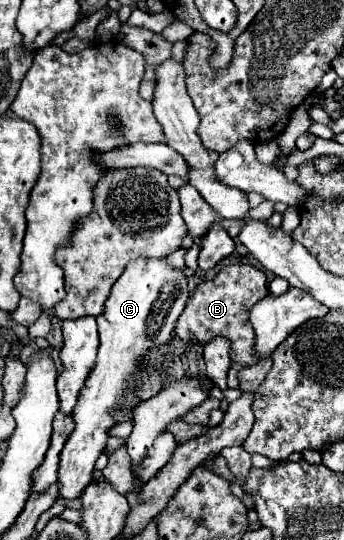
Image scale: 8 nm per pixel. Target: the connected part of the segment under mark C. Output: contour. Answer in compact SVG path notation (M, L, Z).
M136 258L136 260L132 260L126 266L126 270L122 272L122 276L118 278L118 282L112 286L112 292L104 304L104 312L98 316L100 348L98 348L94 372L90 372L90 376L86 380L86 388L82 390L82 396L78 398L78 404L72 412L76 428L60 452L58 482L60 482L60 494L64 498L78 498L84 492L84 488L92 482L94 462L104 452L104 446L108 440L108 430L112 426L116 426L114 410L122 408L122 404L126 402L126 390L130 388L132 378L138 372L142 356L154 348L168 344L168 340L172 338L174 322L178 320L182 308L186 306L186 300L188 300L188 278L184 276L182 268L170 266L166 262L166 258Z

